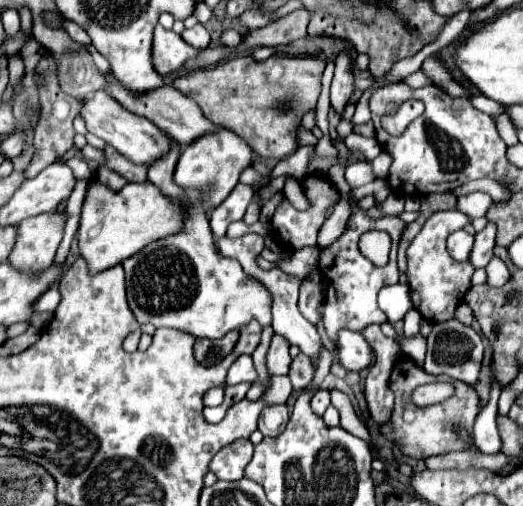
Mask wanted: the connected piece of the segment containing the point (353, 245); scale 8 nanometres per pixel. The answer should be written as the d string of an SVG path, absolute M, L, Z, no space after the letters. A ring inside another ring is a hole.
M353 202L353 214L349 218L345 234L331 246L321 250L319 256L319 270L325 274L327 280L327 296L325 296L325 330L331 342L337 340L337 332L341 328L359 332L369 324L383 324L387 318L383 310L377 306L377 292L399 280L397 270L397 244L405 222L399 218L383 218L383 220L369 220L369 216L357 208ZM367 230L385 230L391 236L391 256L385 266L375 266L359 252L359 236Z

